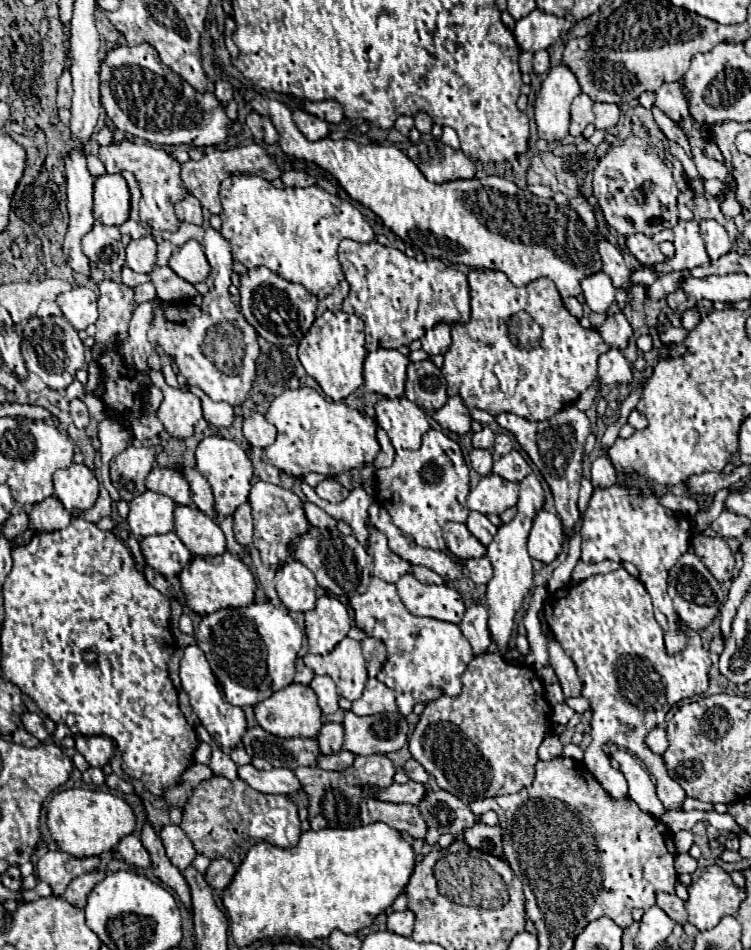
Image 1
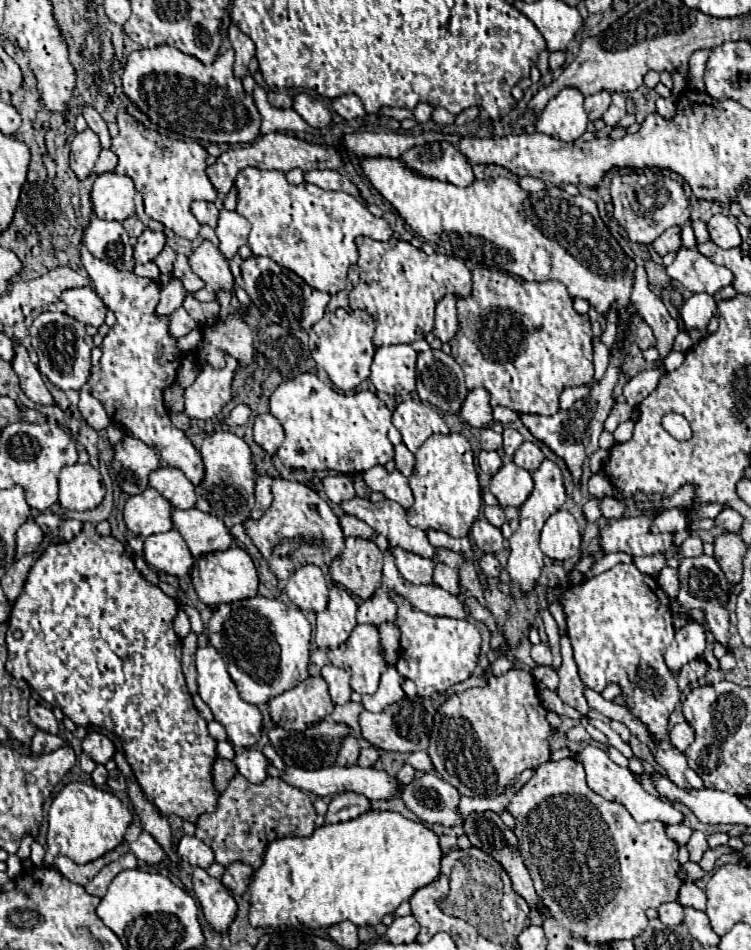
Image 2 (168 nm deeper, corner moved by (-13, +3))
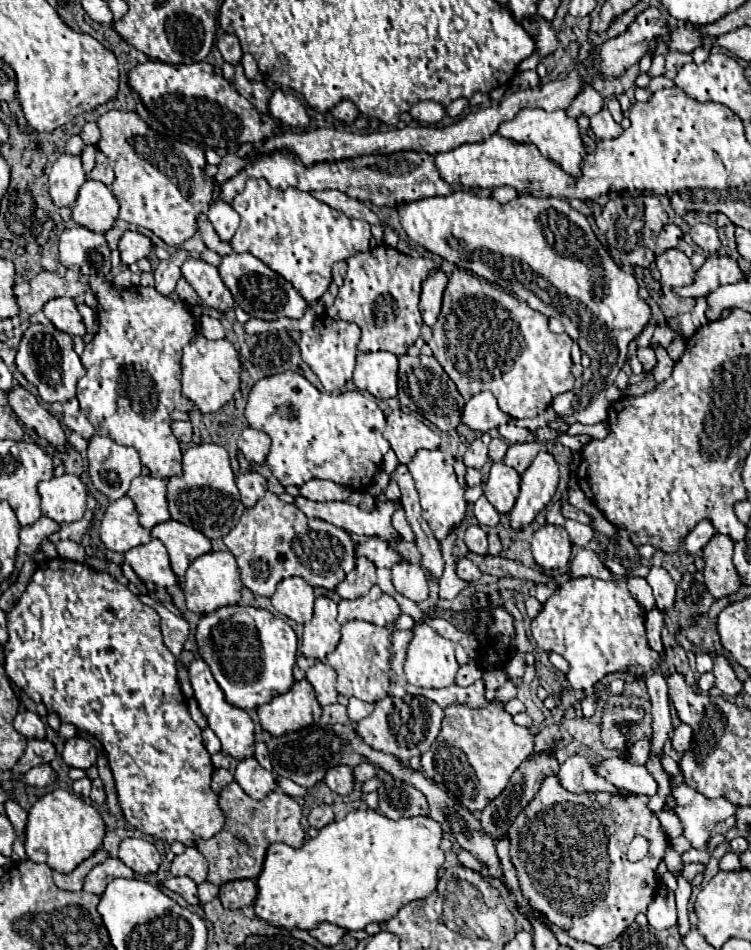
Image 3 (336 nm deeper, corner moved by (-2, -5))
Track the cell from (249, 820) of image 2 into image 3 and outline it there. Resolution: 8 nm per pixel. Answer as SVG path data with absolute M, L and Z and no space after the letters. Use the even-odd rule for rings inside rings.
M234 781L226 785L226 789L222 789L218 805L226 817L222 831L218 831L210 839L200 839L196 843L196 849L208 861L208 881L214 885L222 885L234 879L256 879L262 871L268 845L282 841L290 847L300 847L304 841L306 833L304 827L300 827L300 805L294 797L282 793L280 789L274 789L264 799L256 801L248 797Z

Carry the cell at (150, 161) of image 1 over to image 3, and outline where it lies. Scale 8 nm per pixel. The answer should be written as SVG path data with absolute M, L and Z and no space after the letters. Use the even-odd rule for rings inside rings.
M108 111L98 119L98 127L102 133L102 141L98 141L98 149L108 157L110 167L116 173L116 181L110 185L110 189L120 201L120 219L150 229L170 247L180 247L186 239L190 239L196 233L198 229L196 215L206 213L212 199L214 181L204 173L206 167L204 151L158 135L136 113Z

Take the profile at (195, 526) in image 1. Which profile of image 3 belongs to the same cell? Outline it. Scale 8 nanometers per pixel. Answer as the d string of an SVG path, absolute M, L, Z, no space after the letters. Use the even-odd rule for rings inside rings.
M174 519L156 525L152 529L152 537L160 539L166 545L170 563L172 563L172 571L178 575L180 581L184 579L188 565L196 557L212 551L212 543L204 533L200 533L194 527L188 527L184 523L178 523Z

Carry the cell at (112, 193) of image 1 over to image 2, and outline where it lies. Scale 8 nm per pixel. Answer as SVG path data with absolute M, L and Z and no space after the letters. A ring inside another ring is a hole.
M117 173L97 175L91 189L91 207L99 219L125 221L135 213L133 181Z

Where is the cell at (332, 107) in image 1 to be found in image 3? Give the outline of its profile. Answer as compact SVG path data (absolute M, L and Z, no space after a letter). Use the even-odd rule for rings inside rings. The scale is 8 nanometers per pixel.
M342 101L342 103L338 103L332 111L330 111L338 121L344 121L344 123L354 123L354 119L358 117L358 109L356 109L356 105L352 103L352 101Z

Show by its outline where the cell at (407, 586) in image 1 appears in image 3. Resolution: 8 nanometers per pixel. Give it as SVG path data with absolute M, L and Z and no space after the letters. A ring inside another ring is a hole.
M374 585L370 593L364 597L358 597L354 601L342 599L338 603L338 623L340 625L360 619L366 623L374 623L378 627L386 627L394 623L400 615L402 615L402 609L398 601L386 595L378 585Z

